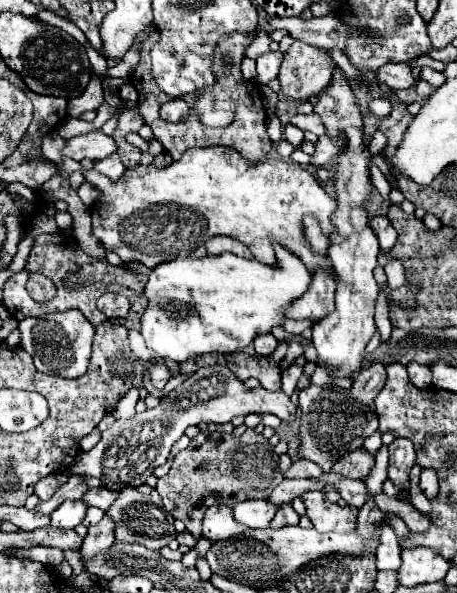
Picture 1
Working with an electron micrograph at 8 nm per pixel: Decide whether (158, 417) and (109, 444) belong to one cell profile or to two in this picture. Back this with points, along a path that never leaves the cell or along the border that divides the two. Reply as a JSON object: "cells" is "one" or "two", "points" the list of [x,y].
{"cells":"one","points":[[137,421],[111,437]]}

